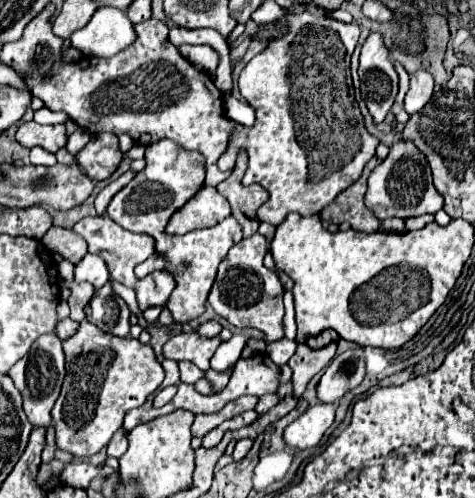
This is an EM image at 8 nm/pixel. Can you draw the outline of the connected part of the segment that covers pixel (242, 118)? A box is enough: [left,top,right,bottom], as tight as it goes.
[224,97,254,125]

